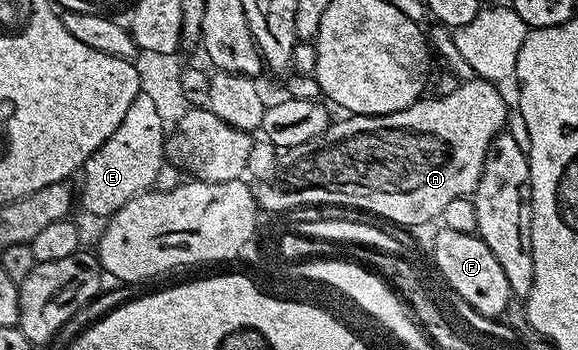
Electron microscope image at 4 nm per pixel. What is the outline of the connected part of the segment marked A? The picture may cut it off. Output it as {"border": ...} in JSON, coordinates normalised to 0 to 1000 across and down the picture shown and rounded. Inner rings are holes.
{"border":[[[803,229],[777,271],[740,274],[694,317],[651,334],[595,331],[595,346],[581,343],[567,357],[557,391],[535,397],[535,409],[495,429],[484,446],[490,451],[476,497],[445,529],[450,600],[490,609],[495,597],[517,597],[522,586],[595,586],[600,597],[651,609],[683,643],[701,649],[765,623],[772,586],[782,569],[820,554],[839,477],[839,443],[853,397],[872,377],[881,346],[881,309],[875,283],[863,269],[865,246],[853,231],[817,229]]]}

